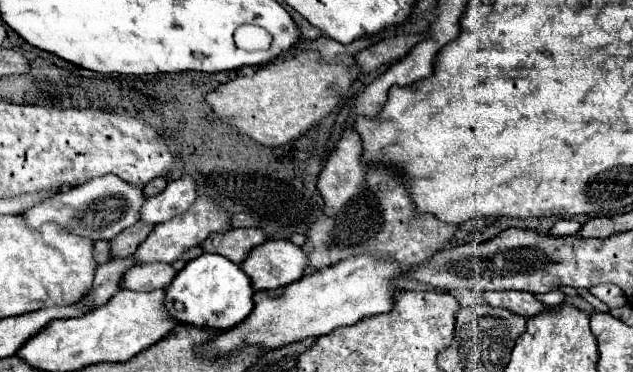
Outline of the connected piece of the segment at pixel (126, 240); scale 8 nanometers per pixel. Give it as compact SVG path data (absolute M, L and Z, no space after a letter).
M137 222L135 226L123 230L117 238L111 240L111 256L125 258L135 254L135 250L141 246L141 242L149 236L151 230L153 230L153 224L145 224L145 222Z

